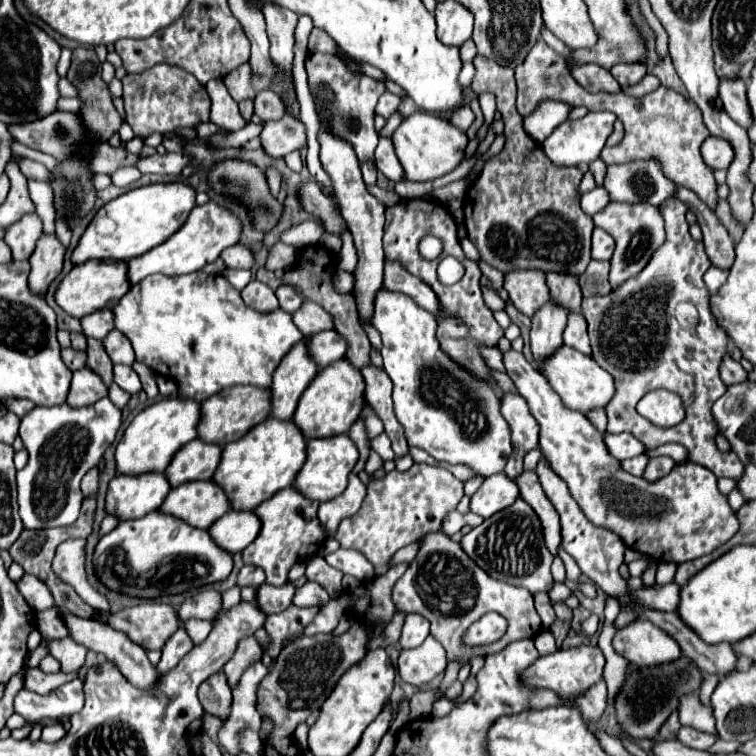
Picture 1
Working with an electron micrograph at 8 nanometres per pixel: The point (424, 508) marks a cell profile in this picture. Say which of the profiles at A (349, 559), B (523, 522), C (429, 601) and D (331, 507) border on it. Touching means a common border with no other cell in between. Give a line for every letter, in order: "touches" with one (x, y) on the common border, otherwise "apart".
A: touches (364, 557)
B: apart
C: touches (428, 533)
D: touches (353, 514)

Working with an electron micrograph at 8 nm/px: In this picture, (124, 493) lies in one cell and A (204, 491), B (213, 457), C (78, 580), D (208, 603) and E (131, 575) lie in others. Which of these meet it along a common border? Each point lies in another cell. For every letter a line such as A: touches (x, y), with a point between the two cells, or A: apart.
A: touches (165, 498)
B: touches (168, 479)
C: apart
D: apart
E: touches (140, 517)

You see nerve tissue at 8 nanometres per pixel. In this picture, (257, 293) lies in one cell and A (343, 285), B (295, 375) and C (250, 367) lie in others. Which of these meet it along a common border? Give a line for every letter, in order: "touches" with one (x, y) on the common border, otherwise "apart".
A: apart
B: apart
C: touches (253, 308)

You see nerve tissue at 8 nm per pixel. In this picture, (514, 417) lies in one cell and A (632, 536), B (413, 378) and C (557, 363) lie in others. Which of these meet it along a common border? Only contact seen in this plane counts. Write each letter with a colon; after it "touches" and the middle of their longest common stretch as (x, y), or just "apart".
A: touches (533, 417)
B: touches (508, 434)
C: apart

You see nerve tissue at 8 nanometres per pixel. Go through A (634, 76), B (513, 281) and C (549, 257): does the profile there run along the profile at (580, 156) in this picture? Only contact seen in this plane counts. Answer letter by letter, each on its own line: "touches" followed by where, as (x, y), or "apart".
A: apart
B: apart
C: touches (551, 162)

